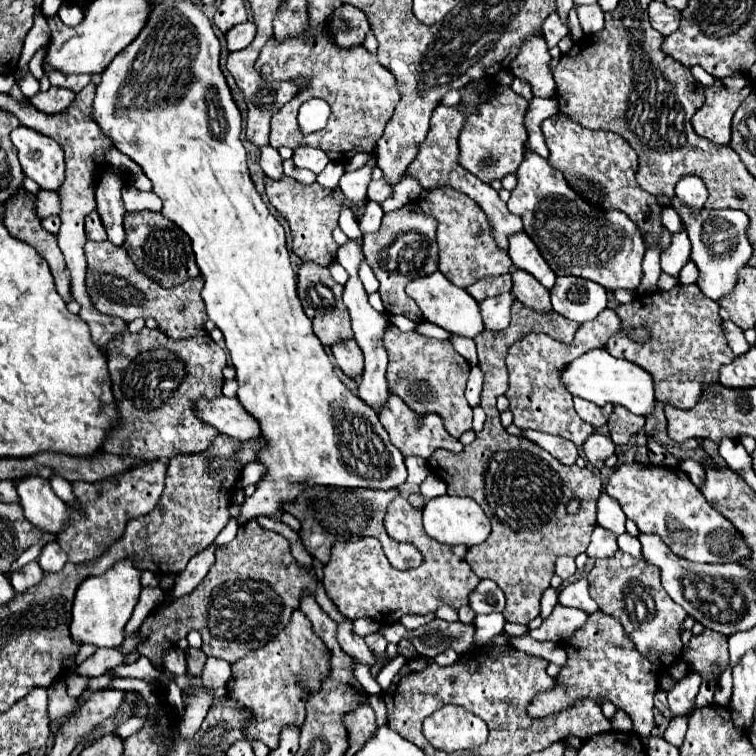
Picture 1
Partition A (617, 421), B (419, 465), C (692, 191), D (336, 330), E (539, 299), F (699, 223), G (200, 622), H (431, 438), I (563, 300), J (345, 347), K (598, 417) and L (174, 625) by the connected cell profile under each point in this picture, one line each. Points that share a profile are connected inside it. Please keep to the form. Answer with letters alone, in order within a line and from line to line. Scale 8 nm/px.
A
B
C
D
E
F
G L
H
I
J
K

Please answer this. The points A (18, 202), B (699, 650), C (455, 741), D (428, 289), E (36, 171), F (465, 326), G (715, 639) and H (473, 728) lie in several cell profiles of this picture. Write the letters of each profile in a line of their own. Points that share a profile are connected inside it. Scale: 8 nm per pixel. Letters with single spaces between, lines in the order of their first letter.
A
B G
C H
D F
E

